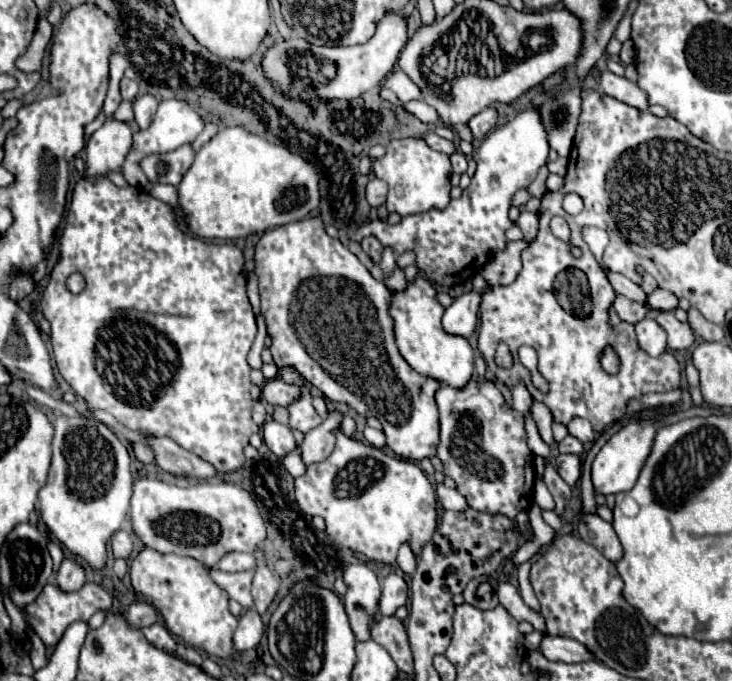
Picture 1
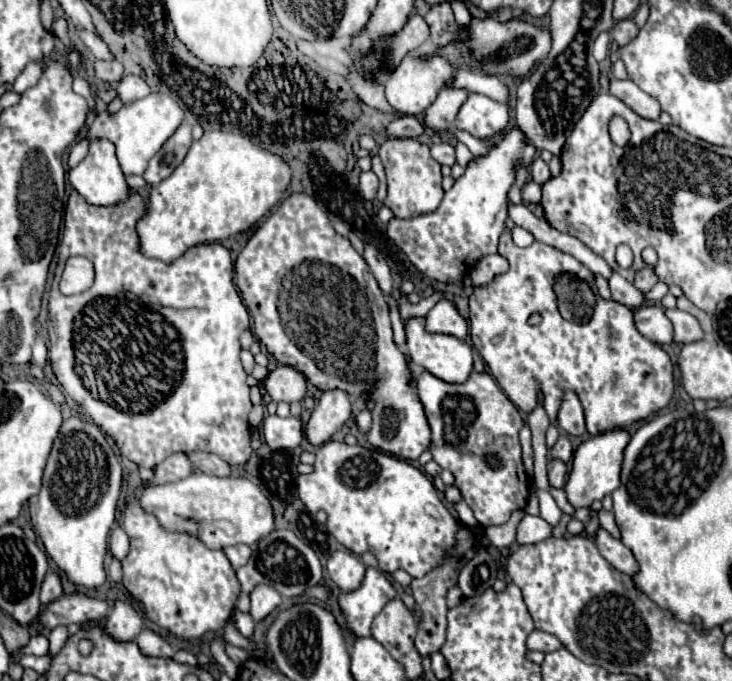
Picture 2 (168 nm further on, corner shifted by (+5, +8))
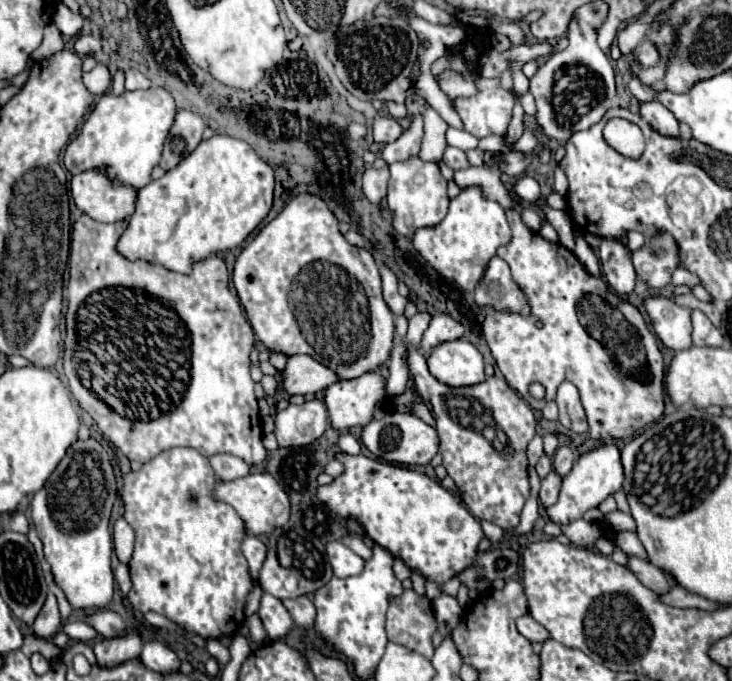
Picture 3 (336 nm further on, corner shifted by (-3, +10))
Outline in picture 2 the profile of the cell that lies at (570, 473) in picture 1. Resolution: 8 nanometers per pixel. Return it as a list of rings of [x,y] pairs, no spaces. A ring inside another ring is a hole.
[[[550,458],[548,460],[548,480],[550,480],[550,484],[556,486],[556,488],[564,488],[566,476],[568,476],[566,462],[556,460],[556,458]]]

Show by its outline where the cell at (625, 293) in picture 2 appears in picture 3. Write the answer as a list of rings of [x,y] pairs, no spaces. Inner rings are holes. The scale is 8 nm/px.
[[[614,238],[600,242],[600,272],[614,292],[626,296],[636,286],[636,272],[630,262],[630,250]]]

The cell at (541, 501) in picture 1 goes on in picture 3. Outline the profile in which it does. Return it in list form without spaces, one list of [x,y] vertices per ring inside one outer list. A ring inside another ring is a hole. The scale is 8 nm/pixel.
[[[586,520],[570,522],[570,526],[562,526],[562,532],[582,548],[594,548],[594,542],[604,536],[604,528],[600,528],[600,524],[590,524]]]

